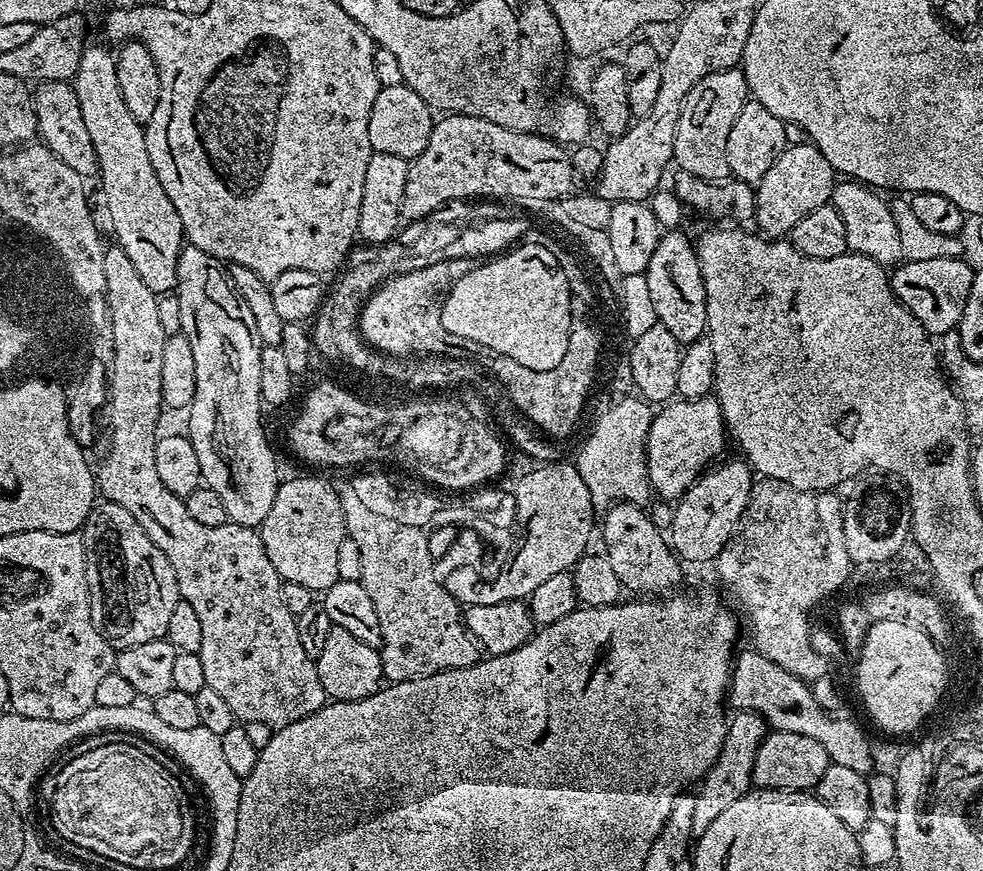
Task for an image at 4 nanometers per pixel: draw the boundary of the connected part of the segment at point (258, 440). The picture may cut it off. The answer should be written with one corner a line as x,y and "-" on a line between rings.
184,246
180,249
180,257
176,266
176,287
174,294
178,298
178,314
181,315
180,332
183,333
190,344
191,353
194,358
194,396
192,403
186,409
188,416
188,428
186,434
198,453
198,466
200,467
200,479
218,498
222,498
222,506
226,506
226,514
233,524
241,524
247,528
259,529
260,523
270,514
270,506
274,506
274,494
282,483
282,476
276,473
276,456
272,453
272,448
268,445
268,436
264,433
264,424
260,421
260,408
262,401
260,398
260,387
258,386
258,362
260,361
261,343
256,338
256,327
254,326
254,314
250,314
250,306
236,293
232,286
232,281
226,271
225,265
216,260
210,254
191,246

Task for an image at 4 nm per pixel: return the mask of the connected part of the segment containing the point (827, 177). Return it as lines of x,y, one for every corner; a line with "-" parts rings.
790,144
784,149
783,154
766,170
766,174
755,185
756,190
756,215
754,224
757,224
759,231
768,238
784,238
791,233
794,226
798,226
801,218
806,218
810,210
818,210
818,206
829,203
832,199
832,191
836,189
838,173
832,169
830,162
816,148
815,144

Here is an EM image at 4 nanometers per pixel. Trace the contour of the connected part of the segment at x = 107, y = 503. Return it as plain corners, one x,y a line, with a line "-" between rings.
101,499
93,504
82,535
94,626
117,650
165,639
170,613
181,600
174,566
170,566
166,554
150,542
146,530
134,522
134,514
122,510
113,500

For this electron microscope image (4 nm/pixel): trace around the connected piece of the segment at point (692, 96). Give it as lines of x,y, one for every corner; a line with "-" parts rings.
739,67
706,74
706,78
686,94
686,102
682,102
678,130
674,134
675,167
707,180
729,179
726,138
730,138
730,126
734,126
734,118
749,99
748,83

